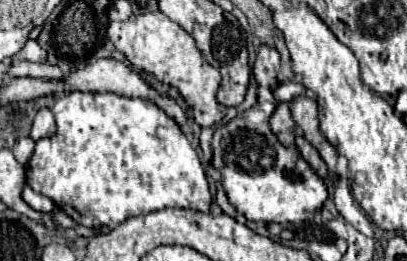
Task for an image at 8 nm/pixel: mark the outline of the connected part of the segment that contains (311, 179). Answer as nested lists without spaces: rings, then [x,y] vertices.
[[[257,102],[249,110],[237,114],[223,126],[215,128],[211,148],[213,158],[211,166],[221,172],[221,186],[229,198],[229,202],[241,212],[247,220],[253,222],[277,222],[277,224],[299,224],[311,220],[313,212],[319,210],[327,198],[325,182],[303,162],[299,150],[293,146],[283,146],[269,128],[269,118],[275,106],[271,102]]]

